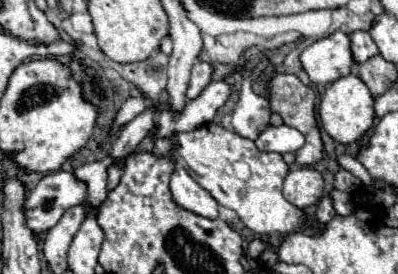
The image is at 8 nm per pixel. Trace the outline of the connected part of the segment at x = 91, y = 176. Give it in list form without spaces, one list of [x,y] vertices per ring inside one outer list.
[[[104,158],[102,162],[92,162],[74,170],[76,178],[88,186],[88,202],[92,208],[100,206],[106,198],[106,168],[112,164],[112,158]]]

